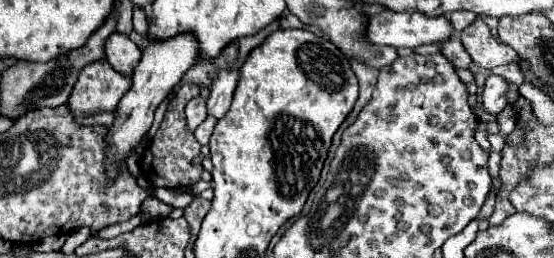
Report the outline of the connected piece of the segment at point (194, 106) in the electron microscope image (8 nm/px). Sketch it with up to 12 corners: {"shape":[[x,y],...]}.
{"shape":[[203,96],[187,104],[187,126],[195,130],[207,118]]}

